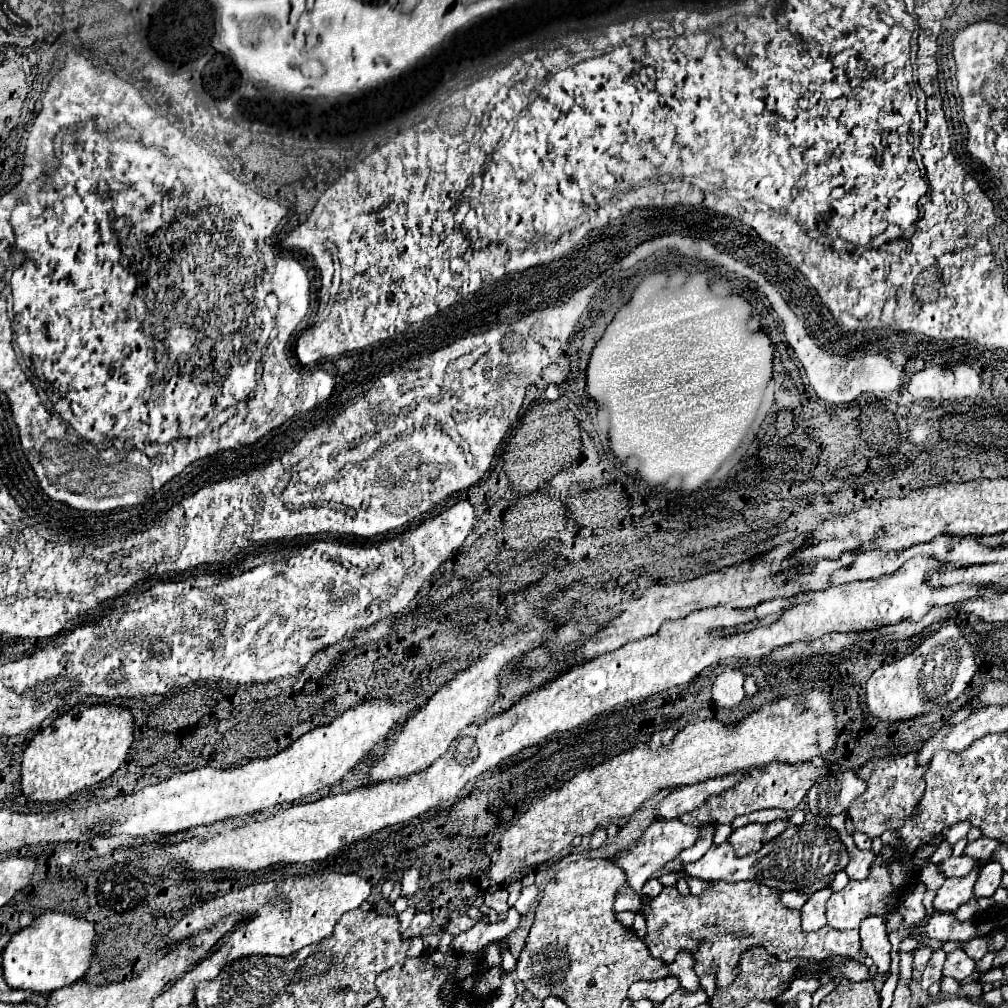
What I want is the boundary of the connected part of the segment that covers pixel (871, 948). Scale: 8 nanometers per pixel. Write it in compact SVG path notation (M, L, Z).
M867 916L861 922L859 938L861 938L861 950L869 958L873 958L877 972L887 974L891 964L891 942L887 938L885 920L879 916Z

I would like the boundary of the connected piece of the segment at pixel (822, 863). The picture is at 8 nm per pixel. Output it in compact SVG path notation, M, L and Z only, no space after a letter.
M809 816L803 826L789 826L789 830L781 834L781 838L775 838L775 842L763 846L759 854L739 858L733 846L729 846L729 842L723 842L719 846L713 844L701 860L681 864L681 868L687 876L701 878L707 882L765 882L765 886L773 886L781 892L805 890L805 894L813 894L817 890L829 888L835 874L839 870L845 870L847 862L849 854L845 850L845 844L841 842L837 830L829 826L829 820Z

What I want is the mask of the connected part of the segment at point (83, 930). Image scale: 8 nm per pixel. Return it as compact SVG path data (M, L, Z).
M45 912L39 914L31 926L17 932L3 950L3 974L9 986L49 994L57 988L71 986L81 980L91 968L95 952L97 926L71 912Z

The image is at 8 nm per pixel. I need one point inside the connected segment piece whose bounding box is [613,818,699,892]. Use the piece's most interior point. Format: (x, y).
(661, 842)

